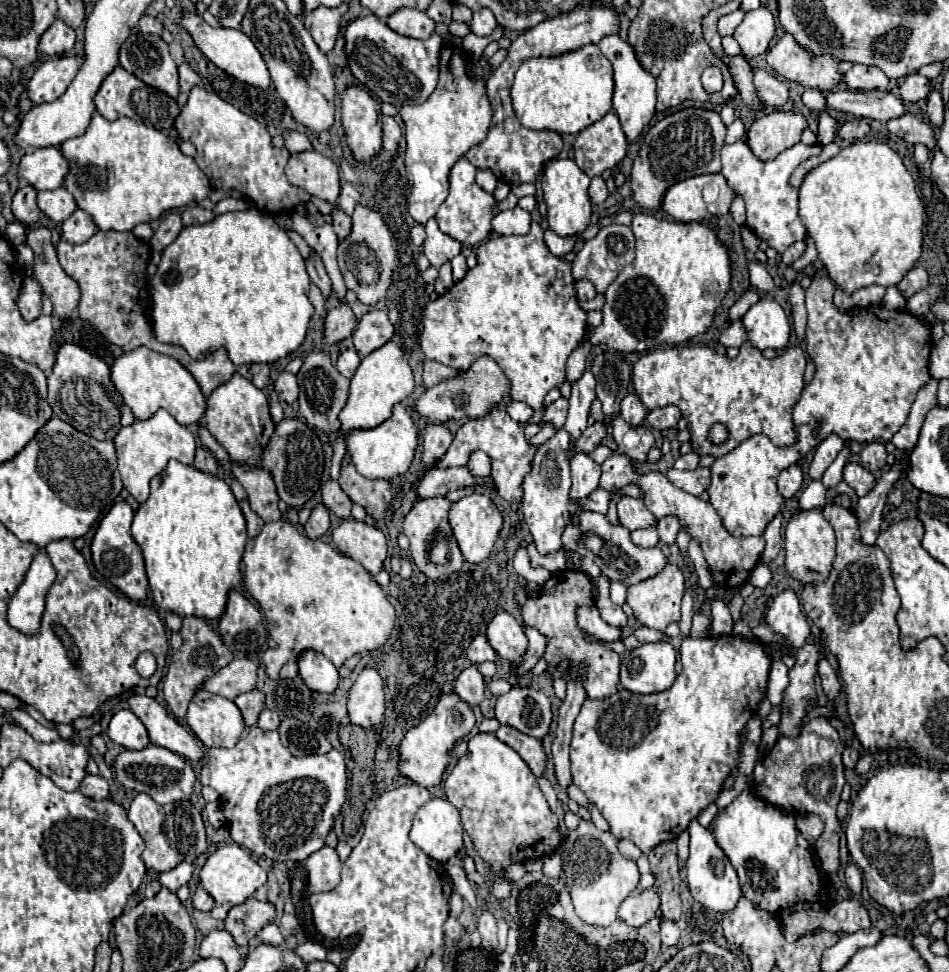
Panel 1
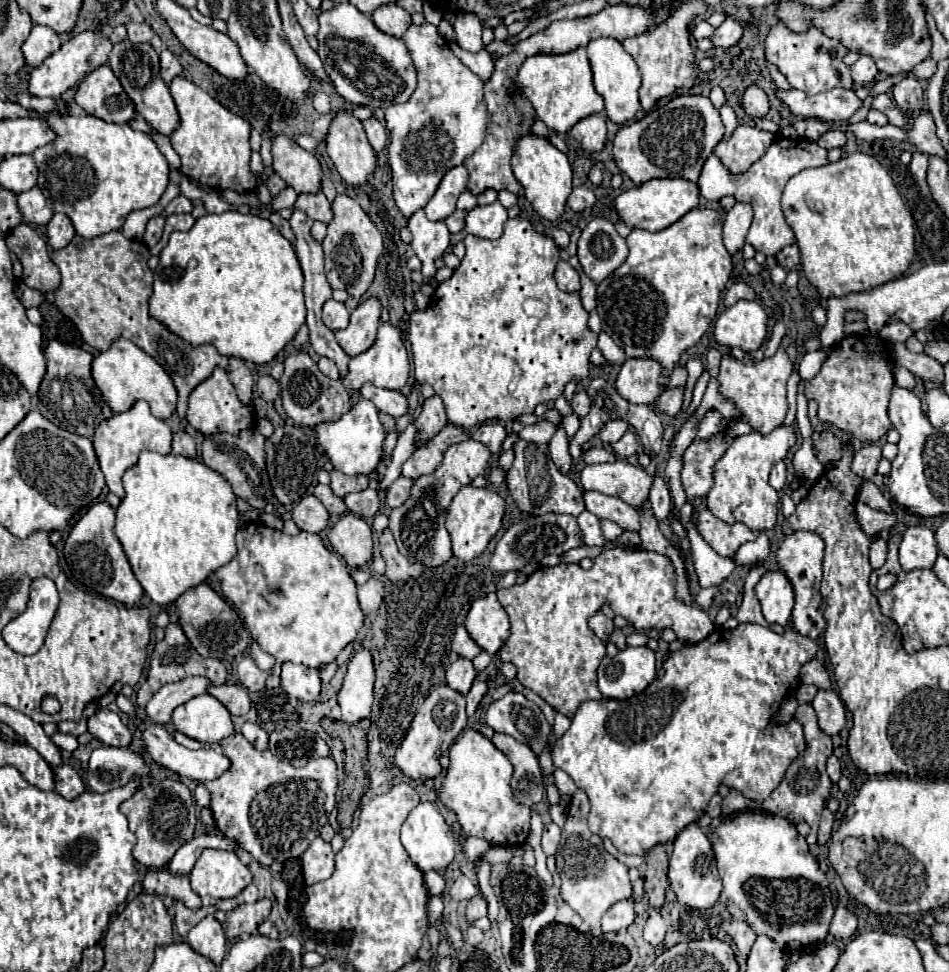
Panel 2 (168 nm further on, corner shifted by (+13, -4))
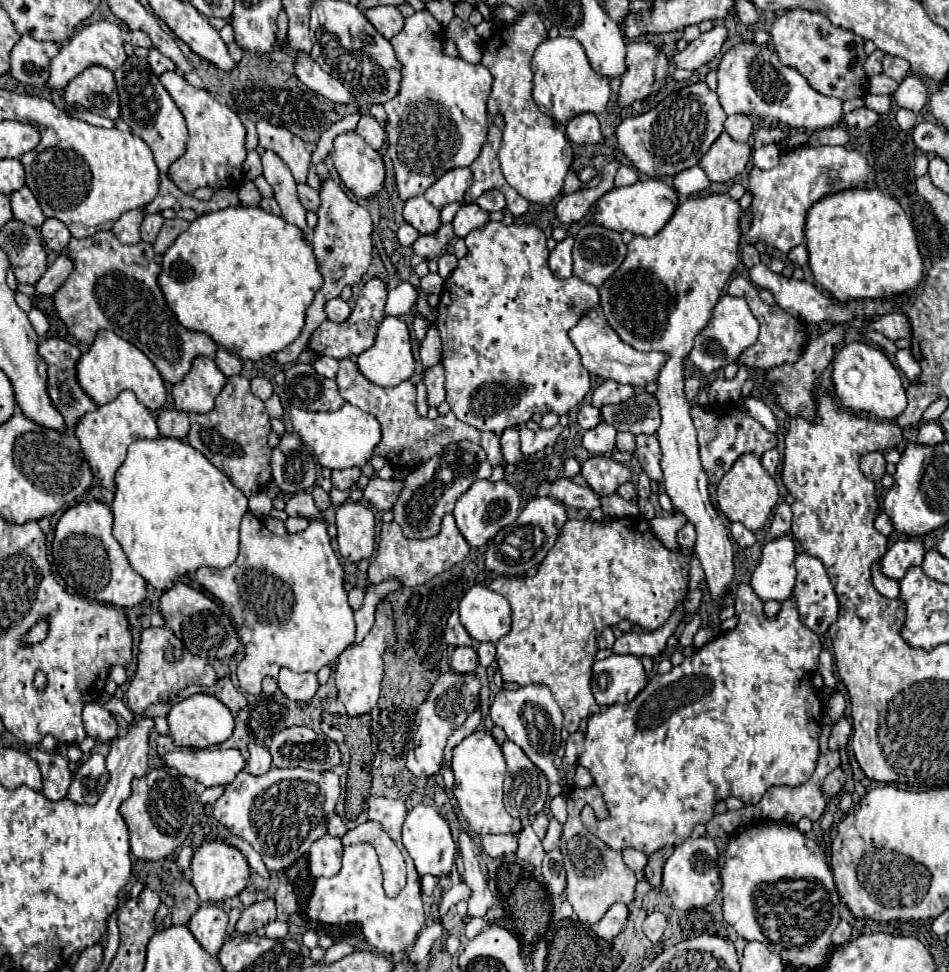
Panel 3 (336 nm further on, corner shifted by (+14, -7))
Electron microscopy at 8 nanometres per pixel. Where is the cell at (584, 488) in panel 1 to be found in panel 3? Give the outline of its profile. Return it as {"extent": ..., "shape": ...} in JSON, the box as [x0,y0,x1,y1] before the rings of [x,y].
{"extent":[577,405,601,429],"shape":[[[583,405],[577,413],[577,421],[583,429],[593,429],[601,423],[601,411],[595,409],[593,405]]]}

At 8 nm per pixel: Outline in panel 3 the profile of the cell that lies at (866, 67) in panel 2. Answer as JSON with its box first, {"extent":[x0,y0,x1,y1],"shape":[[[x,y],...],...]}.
{"extent":[865,49,885,77],"shape":[[[875,49],[869,57],[867,57],[867,63],[865,63],[865,73],[867,77],[873,77],[877,73],[881,73],[881,59],[885,57],[885,53],[881,49]]]}

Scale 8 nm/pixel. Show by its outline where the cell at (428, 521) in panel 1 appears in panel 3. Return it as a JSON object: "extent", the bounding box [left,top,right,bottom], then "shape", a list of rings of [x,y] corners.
{"extent":[395,441,493,539],"shape":[[[471,441],[449,443],[441,453],[433,455],[427,463],[413,469],[405,487],[395,503],[395,521],[403,527],[405,537],[411,539],[427,539],[439,533],[439,525],[445,513],[453,511],[455,501],[463,495],[477,479],[489,479],[493,473],[483,447]]]}

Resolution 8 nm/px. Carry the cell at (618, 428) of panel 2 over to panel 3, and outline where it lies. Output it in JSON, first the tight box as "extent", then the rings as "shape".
{"extent":[583,423,617,455],"shape":[[[599,423],[597,427],[585,431],[583,435],[583,447],[591,455],[605,455],[615,449],[615,435],[617,431],[609,427],[609,423]]]}

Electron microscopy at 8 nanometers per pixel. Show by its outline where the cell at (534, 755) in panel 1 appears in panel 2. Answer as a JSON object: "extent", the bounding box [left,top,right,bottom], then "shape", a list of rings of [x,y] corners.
{"extent":[492,734,544,806],"shape":[[[494,734],[492,744],[506,754],[506,758],[514,766],[514,778],[512,778],[512,792],[520,804],[534,806],[544,796],[544,782],[542,782],[542,770],[538,764],[538,756],[528,744],[516,742],[512,736],[506,734]]]}

